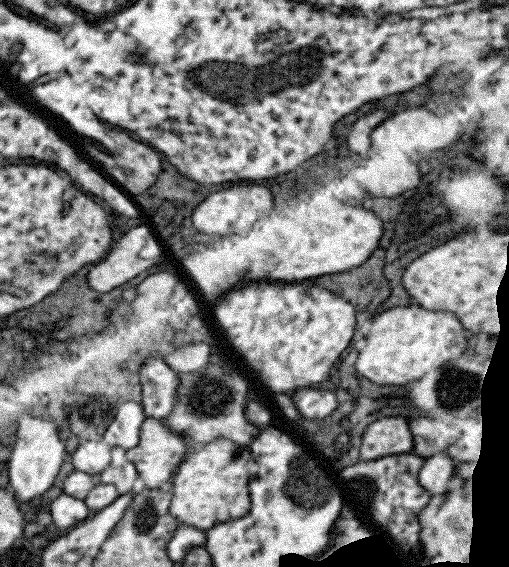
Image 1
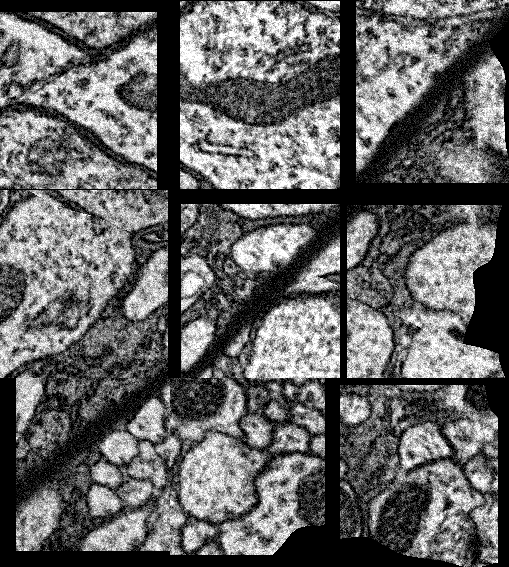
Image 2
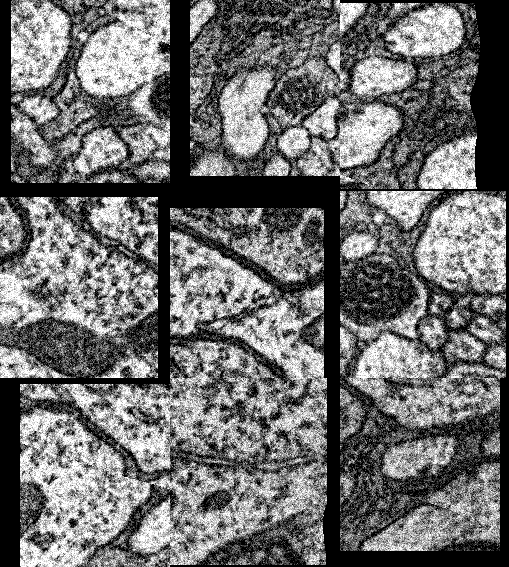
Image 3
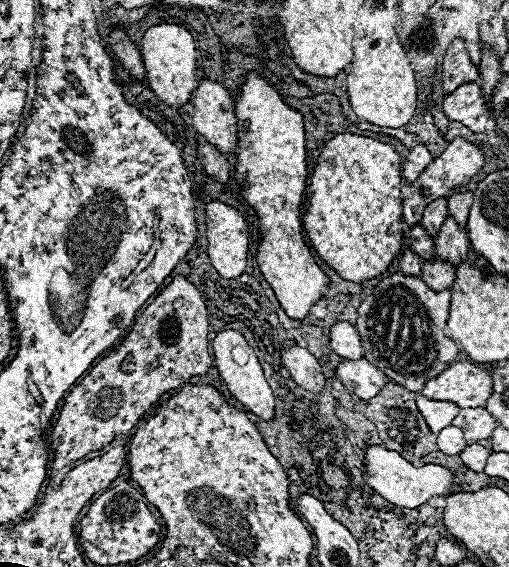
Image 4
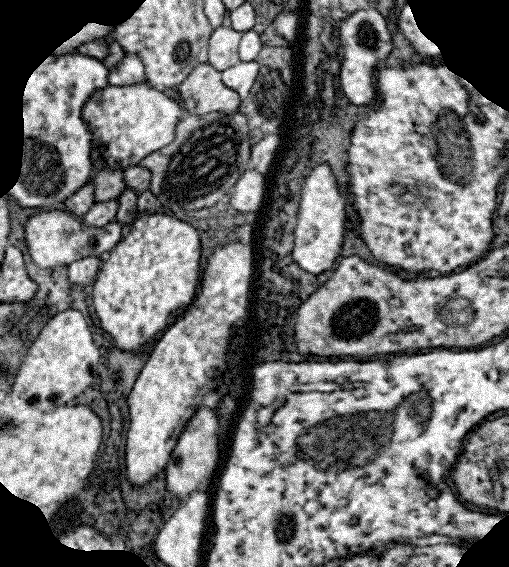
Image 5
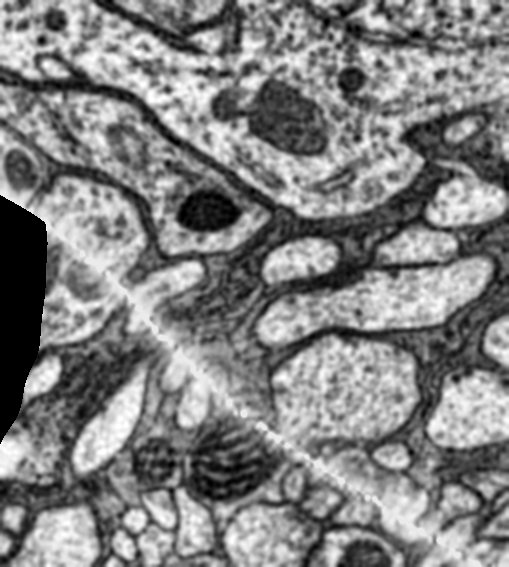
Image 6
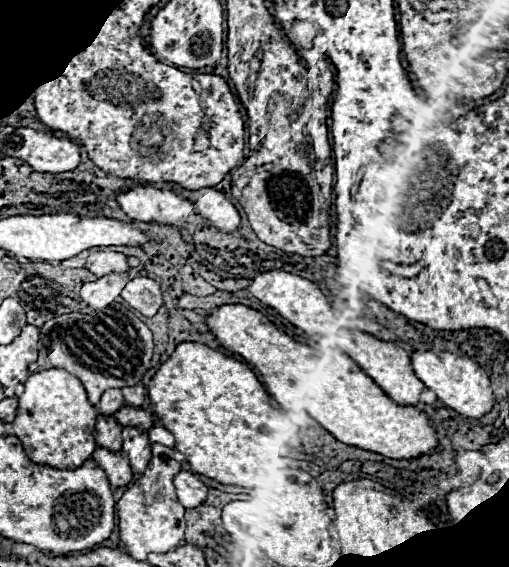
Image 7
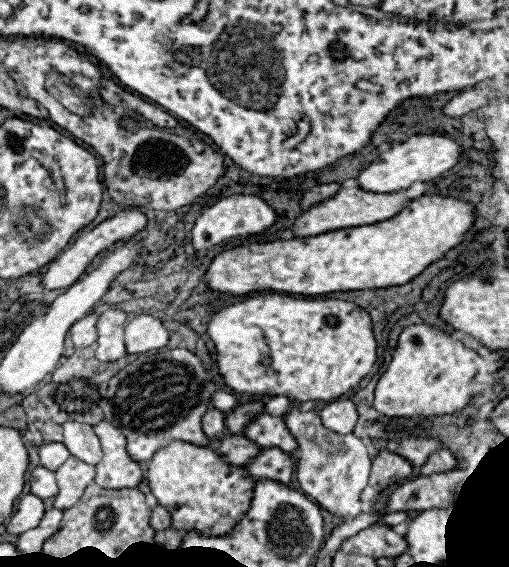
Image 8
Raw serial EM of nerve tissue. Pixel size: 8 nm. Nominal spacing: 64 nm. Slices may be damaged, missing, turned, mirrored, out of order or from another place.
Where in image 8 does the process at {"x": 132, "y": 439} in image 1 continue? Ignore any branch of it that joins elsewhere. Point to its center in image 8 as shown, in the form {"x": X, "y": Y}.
{"x": 81, "y": 439}

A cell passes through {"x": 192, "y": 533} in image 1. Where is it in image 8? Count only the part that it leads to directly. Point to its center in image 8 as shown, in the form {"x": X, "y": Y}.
{"x": 161, "y": 519}

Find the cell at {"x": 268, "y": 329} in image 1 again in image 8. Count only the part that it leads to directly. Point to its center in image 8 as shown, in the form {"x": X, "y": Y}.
{"x": 299, "y": 345}

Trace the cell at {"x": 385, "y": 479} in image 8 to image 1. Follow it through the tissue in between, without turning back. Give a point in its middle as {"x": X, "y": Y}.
{"x": 389, "y": 435}

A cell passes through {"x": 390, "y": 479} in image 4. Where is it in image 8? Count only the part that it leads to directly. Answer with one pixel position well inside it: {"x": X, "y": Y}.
{"x": 33, "y": 357}

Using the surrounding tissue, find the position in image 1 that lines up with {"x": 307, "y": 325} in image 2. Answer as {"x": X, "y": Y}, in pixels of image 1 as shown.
{"x": 268, "y": 314}

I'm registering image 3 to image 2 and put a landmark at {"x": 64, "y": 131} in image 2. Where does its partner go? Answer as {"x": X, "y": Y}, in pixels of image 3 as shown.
{"x": 249, "y": 367}

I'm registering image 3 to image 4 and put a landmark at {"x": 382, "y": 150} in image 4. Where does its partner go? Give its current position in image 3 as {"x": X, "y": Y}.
{"x": 52, "y": 69}

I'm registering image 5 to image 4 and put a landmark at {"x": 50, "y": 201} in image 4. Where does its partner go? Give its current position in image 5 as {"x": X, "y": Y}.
{"x": 354, "y": 492}

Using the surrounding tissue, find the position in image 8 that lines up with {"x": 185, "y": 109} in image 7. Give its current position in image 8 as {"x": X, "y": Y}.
{"x": 22, "y": 179}

